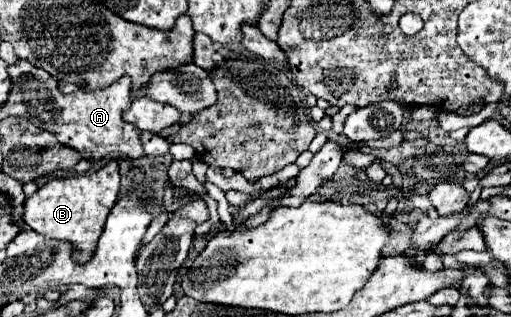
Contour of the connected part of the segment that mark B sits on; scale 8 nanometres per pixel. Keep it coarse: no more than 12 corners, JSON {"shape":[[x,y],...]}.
{"shape":[[119,165],[49,179],[25,201],[29,229],[85,263],[119,195]]}

